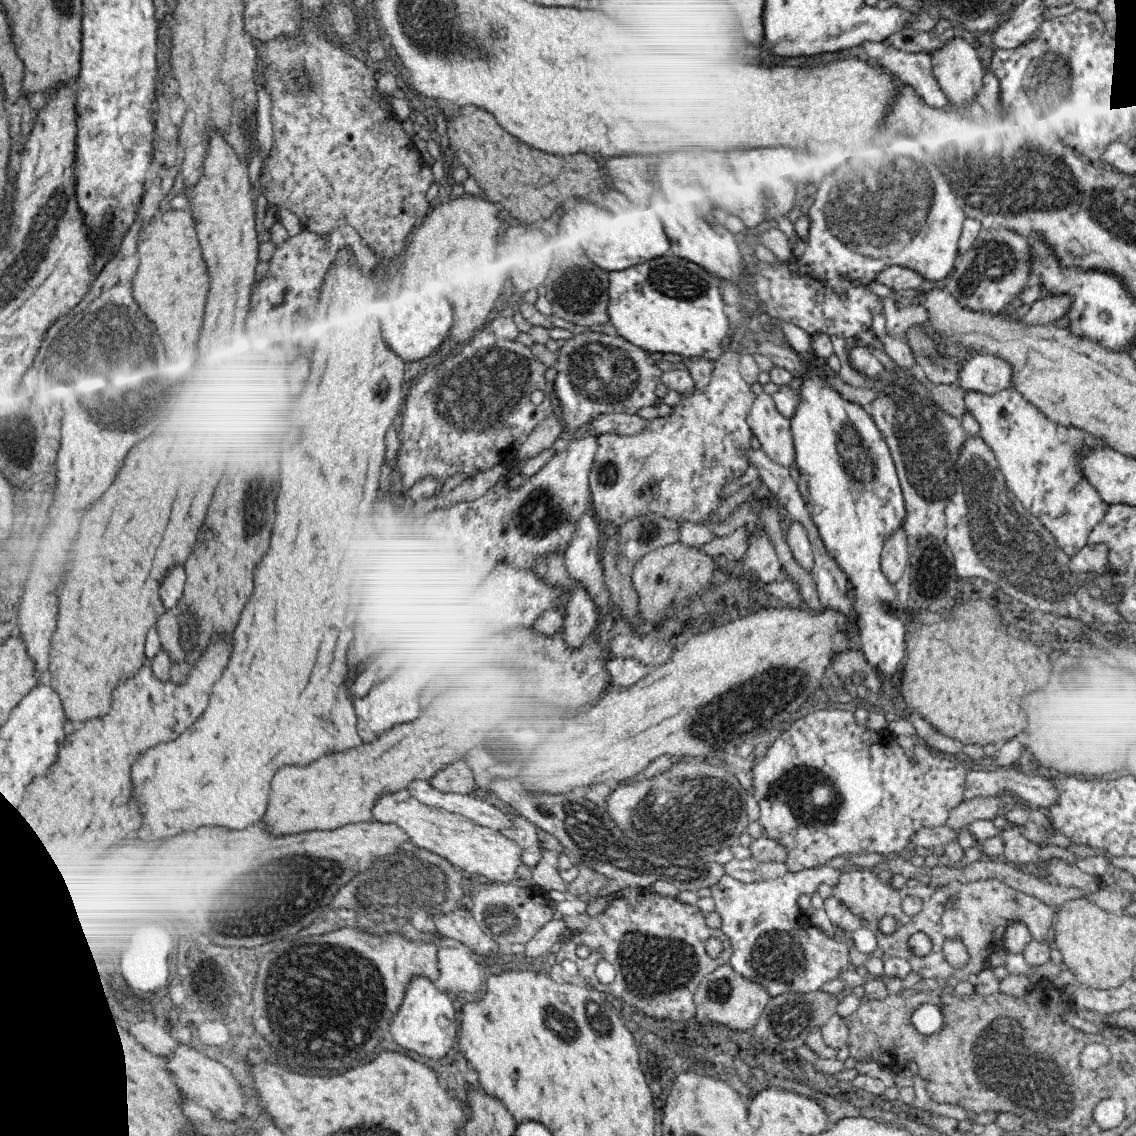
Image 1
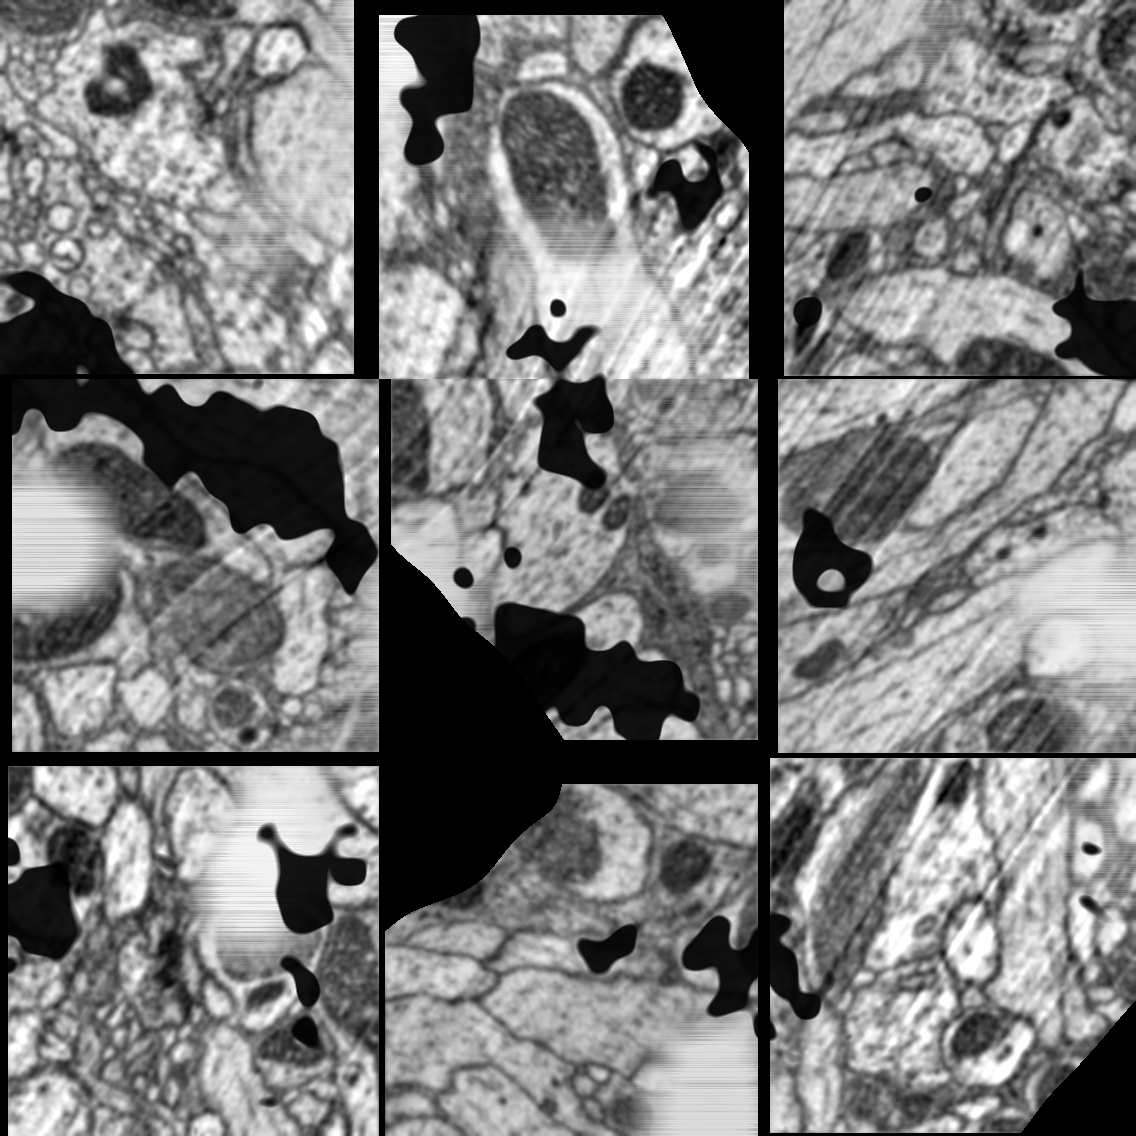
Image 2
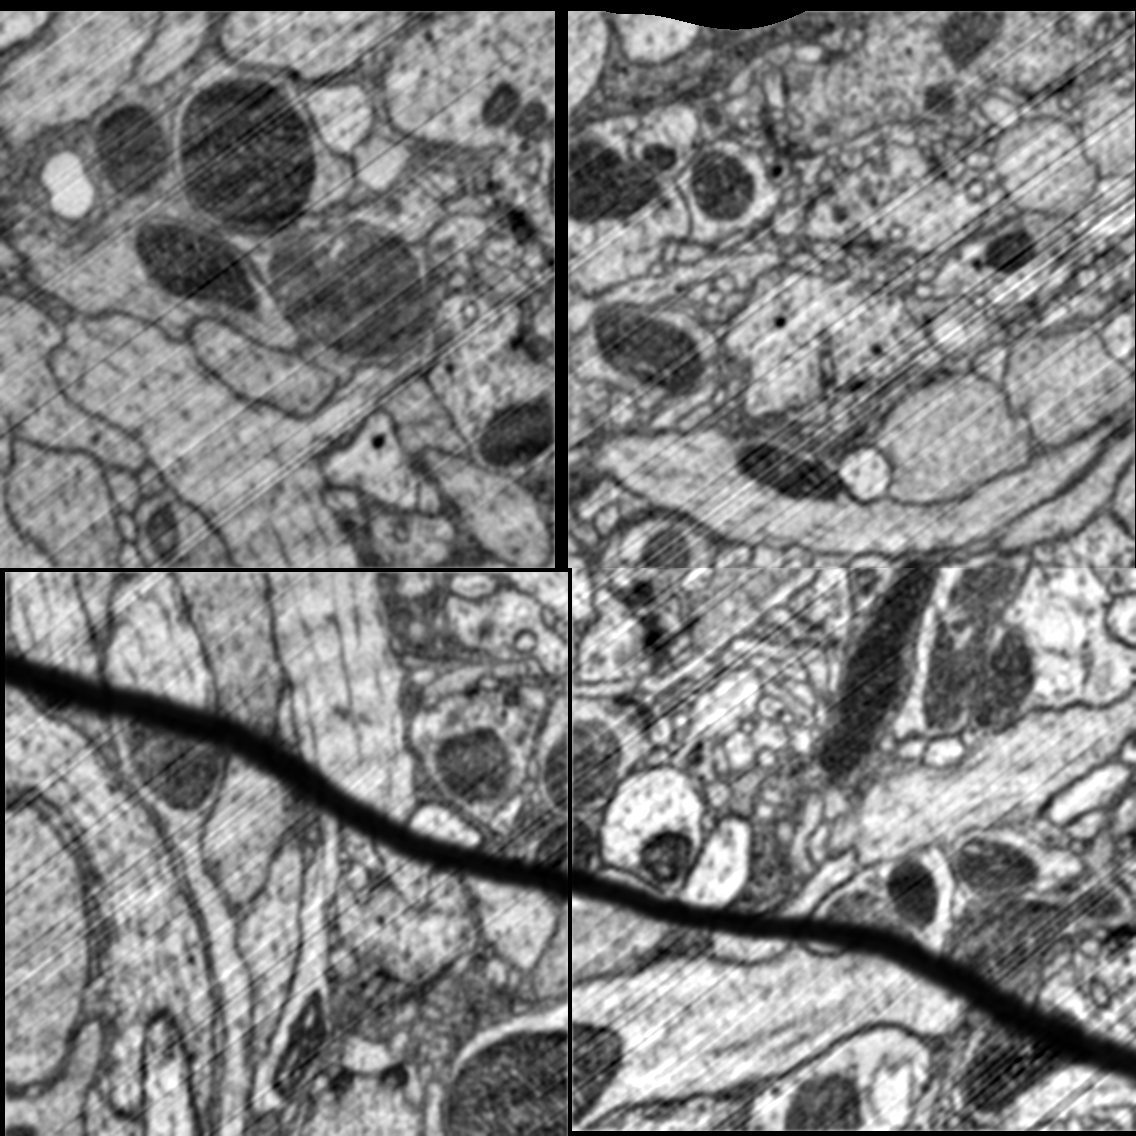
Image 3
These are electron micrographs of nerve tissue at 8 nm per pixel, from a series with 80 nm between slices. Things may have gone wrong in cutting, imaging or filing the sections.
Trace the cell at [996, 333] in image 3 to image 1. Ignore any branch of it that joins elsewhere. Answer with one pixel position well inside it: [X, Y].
[961, 816]

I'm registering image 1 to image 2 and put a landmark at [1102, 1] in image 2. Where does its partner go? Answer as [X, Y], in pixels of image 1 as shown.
[540, 367]

